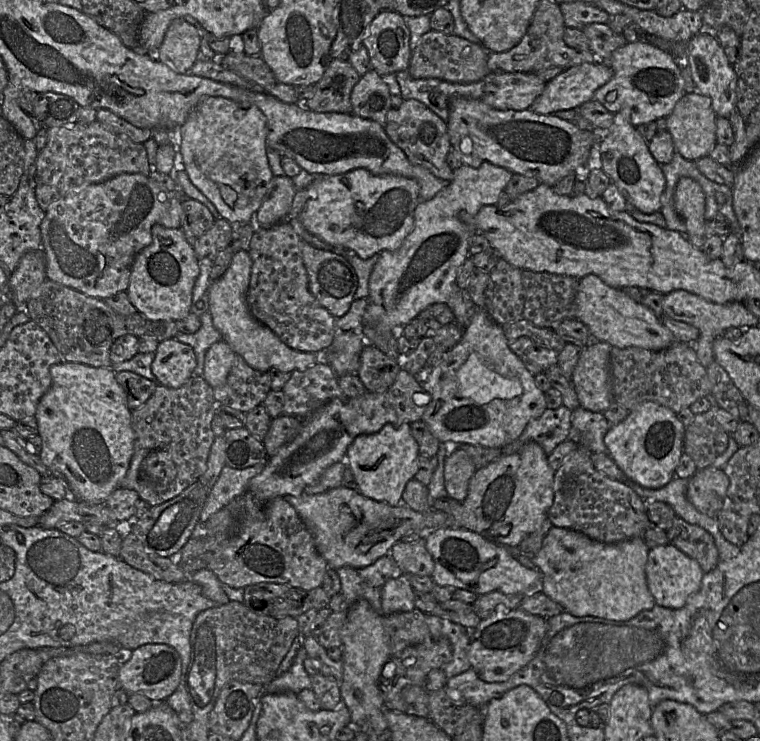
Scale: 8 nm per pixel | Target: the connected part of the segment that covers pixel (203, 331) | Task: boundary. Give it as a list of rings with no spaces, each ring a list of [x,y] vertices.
[[[209,312],[202,315],[196,314],[199,317],[201,326],[194,334],[178,333],[175,339],[180,343],[190,346],[195,354],[196,368],[192,377],[203,377],[205,355],[208,349],[216,342],[222,340],[220,332],[214,327],[212,317]]]

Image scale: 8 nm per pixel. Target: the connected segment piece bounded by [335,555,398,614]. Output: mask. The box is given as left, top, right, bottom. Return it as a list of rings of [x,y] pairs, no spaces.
[[[384,555],[363,568],[344,566],[335,571],[347,610],[359,599],[365,599],[375,612],[382,614],[381,590],[390,578],[398,577],[398,568],[389,555]]]

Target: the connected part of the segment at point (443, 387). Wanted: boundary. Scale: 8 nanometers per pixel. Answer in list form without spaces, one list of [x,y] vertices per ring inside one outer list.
[[[478,308],[461,340],[432,368],[421,385],[431,395],[431,402],[424,411],[423,421],[440,443],[450,445],[470,444],[483,447],[503,447],[515,441],[530,420],[546,410],[545,393],[536,385],[534,376],[522,360],[509,348],[502,326],[494,322],[484,308]]]

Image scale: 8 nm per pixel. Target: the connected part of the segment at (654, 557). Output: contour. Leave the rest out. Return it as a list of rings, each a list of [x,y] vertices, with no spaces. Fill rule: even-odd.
[[[672,544],[649,549],[645,567],[648,588],[659,606],[679,609],[698,592],[701,587],[703,570],[695,559],[690,558]]]

